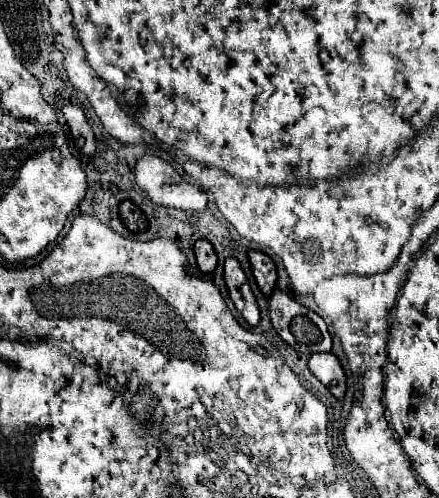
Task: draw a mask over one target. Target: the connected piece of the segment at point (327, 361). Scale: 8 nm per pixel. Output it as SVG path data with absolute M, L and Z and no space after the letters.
M318 352L312 354L308 360L310 372L336 396L344 398L346 394L346 374L342 370L340 360L330 352Z

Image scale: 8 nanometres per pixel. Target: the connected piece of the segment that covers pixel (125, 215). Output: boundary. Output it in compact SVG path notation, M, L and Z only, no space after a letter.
M124 200L120 204L120 220L130 232L140 232L146 228L146 218L144 218L142 210L136 204L132 204L130 200Z

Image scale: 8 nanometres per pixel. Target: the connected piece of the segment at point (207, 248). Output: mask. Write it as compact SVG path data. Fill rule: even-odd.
M198 240L194 244L194 254L196 254L196 262L198 262L198 268L202 272L212 272L216 268L216 252L212 248L212 244L208 240Z

